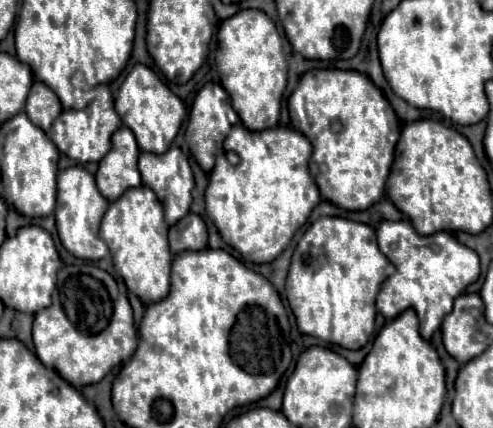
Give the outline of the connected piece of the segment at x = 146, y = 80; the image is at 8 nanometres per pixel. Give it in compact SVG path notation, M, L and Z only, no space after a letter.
M139 63L133 65L123 85L119 87L119 93L115 97L115 111L121 117L123 125L127 125L135 133L139 149L149 153L167 151L185 117L185 105L181 103L181 99L157 77L153 69Z

